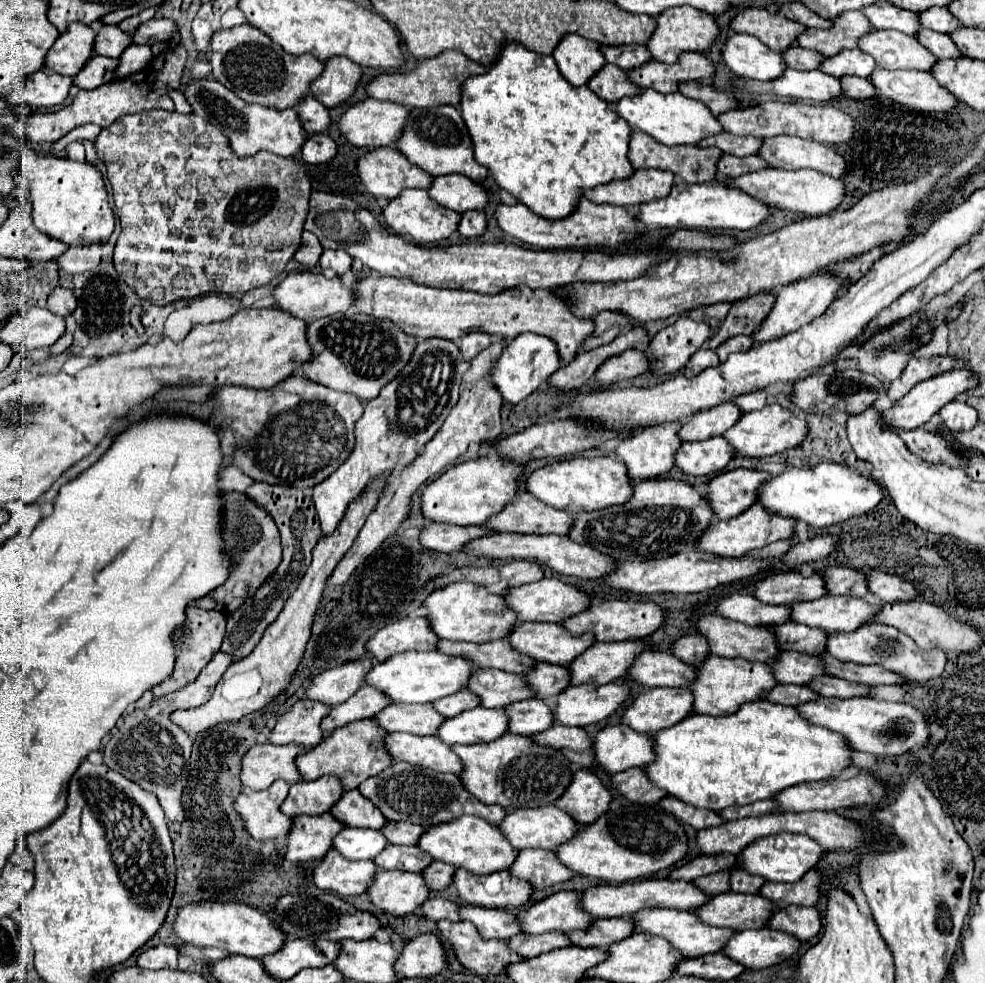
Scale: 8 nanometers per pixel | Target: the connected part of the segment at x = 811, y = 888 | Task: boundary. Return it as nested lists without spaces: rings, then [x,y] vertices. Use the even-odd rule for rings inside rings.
[[[810,870],[800,882],[792,884],[776,884],[776,882],[766,882],[760,890],[762,896],[774,902],[776,908],[784,908],[790,904],[796,906],[816,906],[820,900],[820,888],[824,884],[824,876],[818,870]]]

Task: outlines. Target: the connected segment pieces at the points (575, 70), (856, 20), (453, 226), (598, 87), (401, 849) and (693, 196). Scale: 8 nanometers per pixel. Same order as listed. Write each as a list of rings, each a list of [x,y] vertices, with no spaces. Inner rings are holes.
[[[576,34],[564,36],[552,56],[562,76],[572,86],[586,84],[606,64],[604,54],[600,52],[600,44]]]
[[[848,12],[836,18],[832,30],[808,28],[796,40],[796,44],[808,50],[816,50],[824,56],[836,56],[842,50],[858,48],[858,40],[870,32],[874,32],[874,28],[862,12]]]
[[[404,190],[404,194],[400,194],[400,198],[390,200],[390,204],[384,208],[382,214],[384,214],[386,224],[392,228],[392,232],[412,238],[416,244],[430,244],[430,242],[450,238],[450,234],[454,234],[458,230],[458,222],[462,216],[460,212],[454,212],[454,210],[448,210],[448,208],[436,204],[428,196],[426,190]]]
[[[606,64],[590,82],[588,88],[592,88],[602,100],[616,104],[616,100],[624,98],[624,96],[636,96],[642,92],[640,86],[636,86],[634,82],[630,82],[628,72],[614,66],[614,64]]]
[[[386,846],[386,850],[382,850],[374,862],[378,864],[378,868],[382,870],[404,870],[404,872],[422,872],[432,864],[432,858],[416,848],[416,846]]]
[[[720,180],[712,184],[676,184],[670,196],[638,206],[638,220],[646,226],[686,228],[686,230],[752,230],[772,214],[770,206],[752,198],[750,194],[726,186]]]

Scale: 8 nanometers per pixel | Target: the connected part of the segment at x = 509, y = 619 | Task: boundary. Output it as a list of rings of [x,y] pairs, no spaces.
[[[472,582],[448,584],[446,588],[432,592],[426,598],[424,608],[430,612],[428,618],[438,638],[452,640],[452,642],[460,640],[460,642],[482,644],[496,638],[506,638],[518,622],[516,614],[512,614],[512,610],[504,604],[502,594],[492,594],[484,586],[478,586]]]

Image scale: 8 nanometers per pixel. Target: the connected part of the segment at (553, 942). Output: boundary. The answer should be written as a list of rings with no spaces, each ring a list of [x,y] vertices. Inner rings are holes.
[[[552,932],[552,934],[540,934],[540,936],[518,934],[516,938],[508,940],[508,946],[512,946],[512,950],[518,950],[518,954],[522,954],[524,958],[534,958],[538,954],[544,954],[556,948],[568,948],[574,944],[568,936]]]

